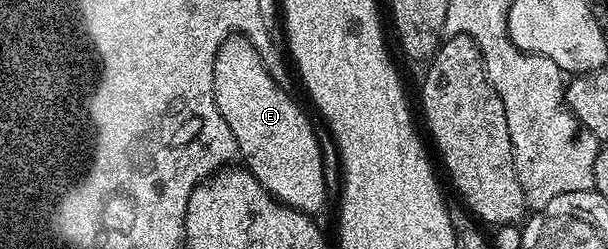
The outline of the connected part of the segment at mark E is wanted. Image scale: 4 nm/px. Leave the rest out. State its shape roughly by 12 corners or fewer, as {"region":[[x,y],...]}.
{"region":[[245,36],[214,99],[245,169],[302,214],[326,202],[310,118]]}

